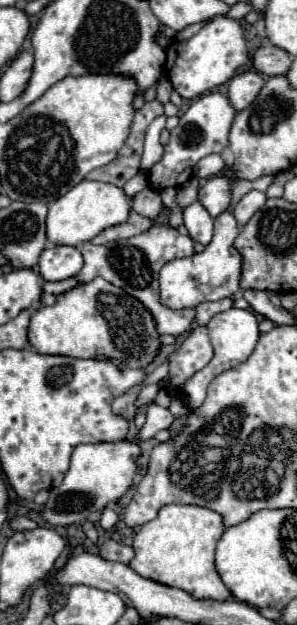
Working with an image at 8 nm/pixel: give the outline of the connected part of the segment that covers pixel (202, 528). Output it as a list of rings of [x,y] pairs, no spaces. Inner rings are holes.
[[[168,504],[134,536],[134,558],[128,566],[142,578],[180,588],[196,600],[226,602],[230,598],[230,590],[224,586],[214,568],[214,548],[222,532],[224,526],[220,514],[202,506]]]

